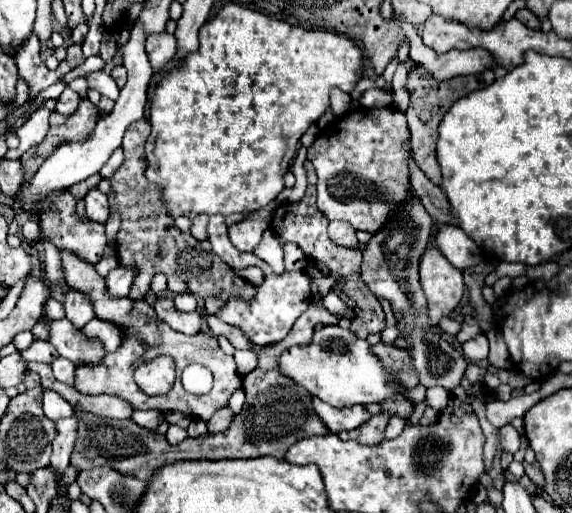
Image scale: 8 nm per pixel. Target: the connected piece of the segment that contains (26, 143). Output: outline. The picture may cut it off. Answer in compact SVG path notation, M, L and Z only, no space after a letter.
M38 109L18 131L16 131L16 137L20 141L20 145L16 149L10 149L4 159L20 159L20 155L24 151L28 151L30 147L42 143L42 139L46 137L48 133L48 115L50 111L48 109Z

